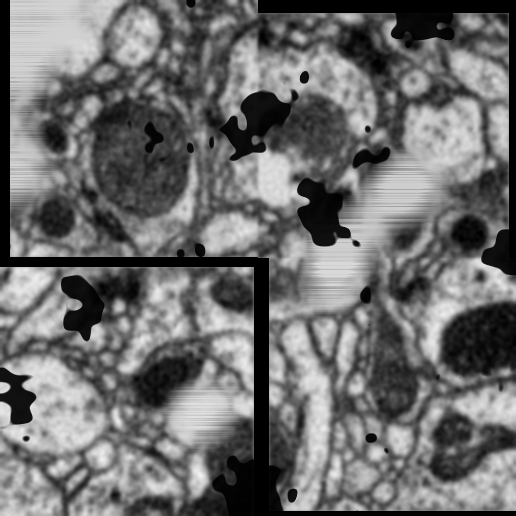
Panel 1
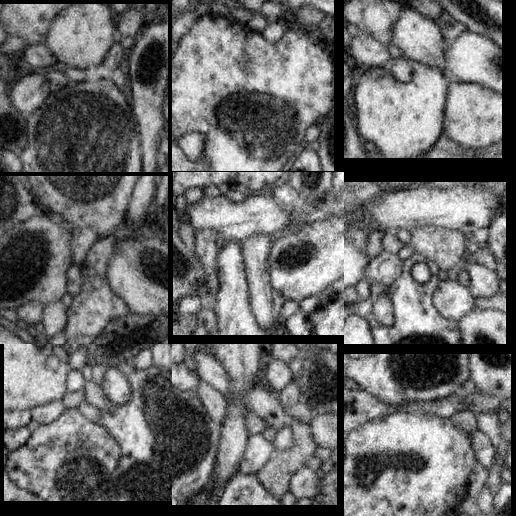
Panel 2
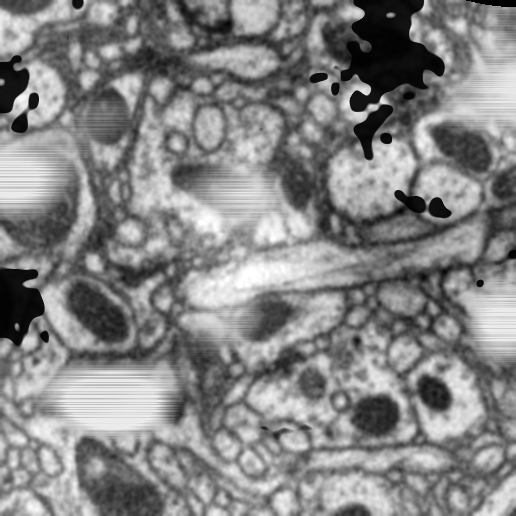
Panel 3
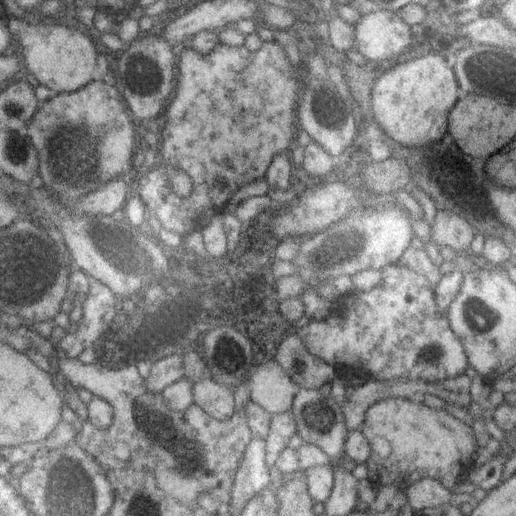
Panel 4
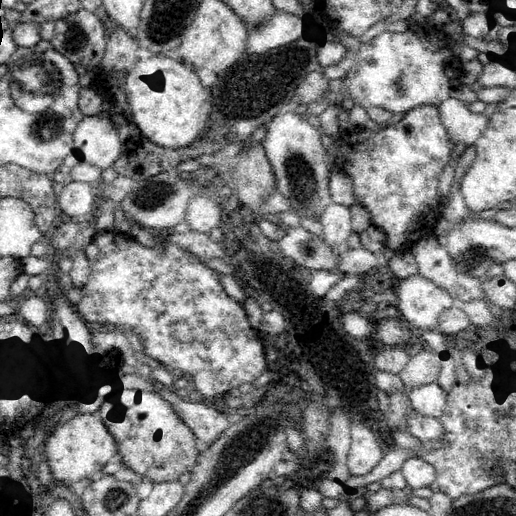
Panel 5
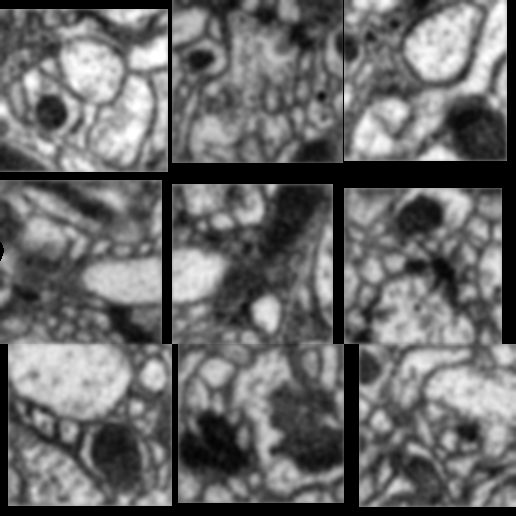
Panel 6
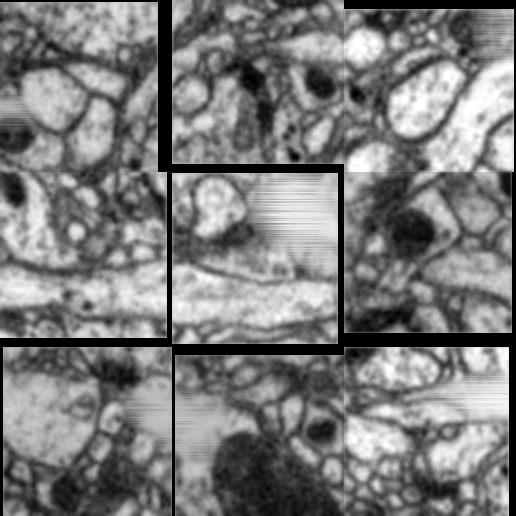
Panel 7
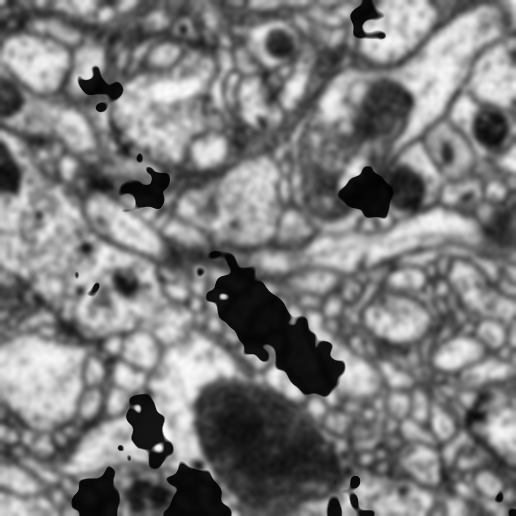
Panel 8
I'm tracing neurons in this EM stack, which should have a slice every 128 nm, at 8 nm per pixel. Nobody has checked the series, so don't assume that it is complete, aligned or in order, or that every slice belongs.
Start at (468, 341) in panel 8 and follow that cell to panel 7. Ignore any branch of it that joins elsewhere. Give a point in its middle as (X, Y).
(429, 414)

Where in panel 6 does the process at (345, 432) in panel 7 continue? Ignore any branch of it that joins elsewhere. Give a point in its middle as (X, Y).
(498, 405)

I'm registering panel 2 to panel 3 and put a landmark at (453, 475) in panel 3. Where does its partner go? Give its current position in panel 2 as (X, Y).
(503, 419)

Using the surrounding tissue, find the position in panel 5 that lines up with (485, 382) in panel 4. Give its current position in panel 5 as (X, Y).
(467, 89)

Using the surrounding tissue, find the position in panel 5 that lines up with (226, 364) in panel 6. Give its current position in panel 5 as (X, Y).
(422, 396)

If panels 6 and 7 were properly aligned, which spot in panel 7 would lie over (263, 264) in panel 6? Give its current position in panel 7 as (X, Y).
(233, 293)

